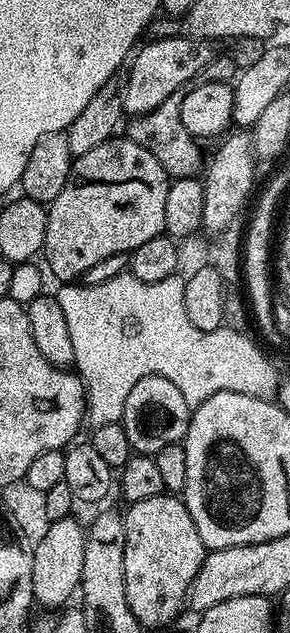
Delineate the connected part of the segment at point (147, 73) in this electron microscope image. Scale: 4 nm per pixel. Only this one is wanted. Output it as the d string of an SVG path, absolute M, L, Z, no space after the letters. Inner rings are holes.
M156 37L146 43L140 44L130 58L129 68L126 70L127 82L122 82L121 85L123 112L131 117L143 117L153 111L153 107L165 103L169 95L190 86L198 78L195 76L215 57L216 46L199 37Z

